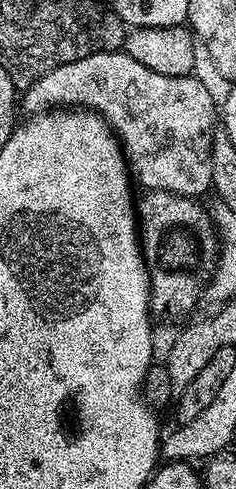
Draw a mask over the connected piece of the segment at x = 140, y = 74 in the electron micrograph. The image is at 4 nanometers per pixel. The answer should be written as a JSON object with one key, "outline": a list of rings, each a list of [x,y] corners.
{"outline":[[[122,50],[120,52],[100,52],[99,54],[91,54],[87,58],[79,58],[75,62],[67,62],[63,66],[59,66],[55,70],[51,70],[23,92],[23,108],[26,113],[36,114],[52,109],[54,106],[84,106],[97,113],[98,116],[104,116],[106,124],[117,133],[117,138],[121,142],[121,147],[125,149],[125,158],[129,166],[132,179],[138,185],[142,184],[142,189],[152,190],[154,192],[173,192],[177,196],[187,196],[190,198],[201,198],[201,195],[208,193],[211,188],[211,150],[212,150],[212,134],[213,129],[219,124],[219,108],[214,104],[211,94],[207,94],[207,86],[203,86],[203,82],[199,82],[196,76],[190,74],[187,76],[168,76],[167,74],[155,74],[155,70],[147,70],[147,66],[143,66],[143,62],[135,62],[135,58],[131,58]]]}

